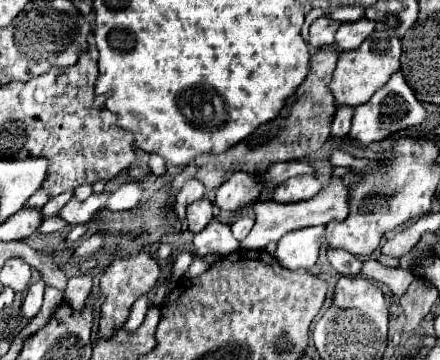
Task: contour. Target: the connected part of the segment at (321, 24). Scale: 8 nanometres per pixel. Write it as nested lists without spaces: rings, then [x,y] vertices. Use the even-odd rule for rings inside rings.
[[[320,17],[310,25],[310,45],[314,45],[316,49],[328,43],[334,43],[334,35],[338,31],[342,23],[334,21],[330,17]]]

